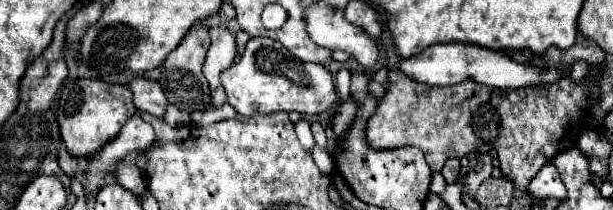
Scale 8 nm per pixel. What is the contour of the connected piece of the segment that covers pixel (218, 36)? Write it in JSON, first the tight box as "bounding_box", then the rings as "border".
{"bounding_box":[204,26,236,104],"border":[[[212,26],[210,38],[212,38],[212,44],[204,62],[204,76],[212,88],[214,102],[220,104],[226,100],[224,86],[220,84],[220,74],[224,68],[232,66],[236,58],[236,38],[224,26]]]}

